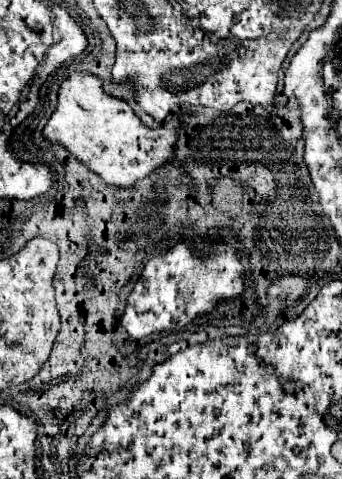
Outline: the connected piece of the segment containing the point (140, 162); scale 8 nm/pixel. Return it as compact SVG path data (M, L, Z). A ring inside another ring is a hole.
M72 72L70 78L62 82L56 110L42 130L46 142L64 146L90 172L120 190L134 188L136 182L176 160L176 144L182 126L178 118L156 130L148 128L124 98L116 98L102 88L102 80L96 74L84 74L86 72Z

